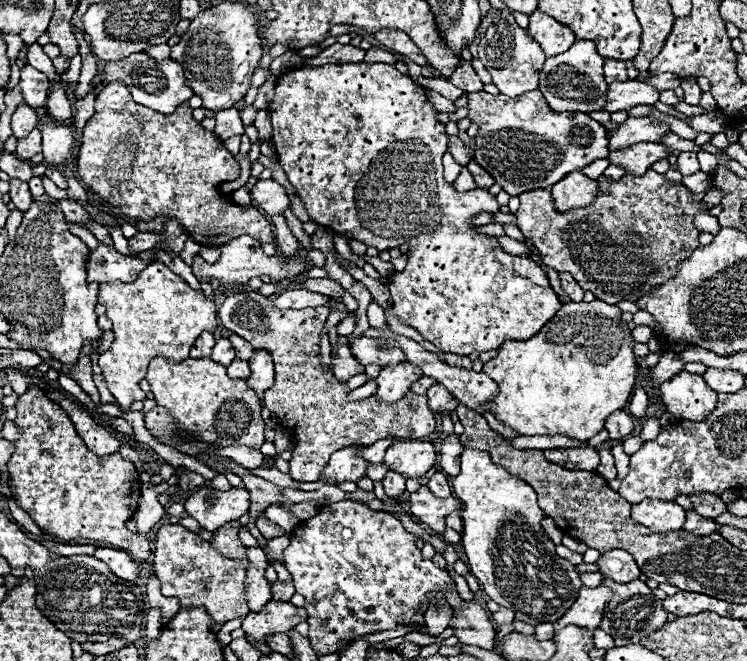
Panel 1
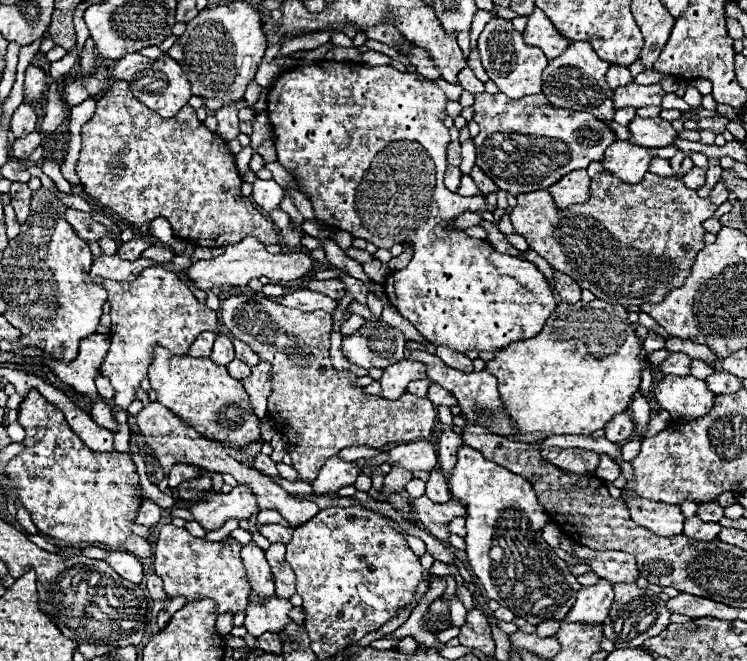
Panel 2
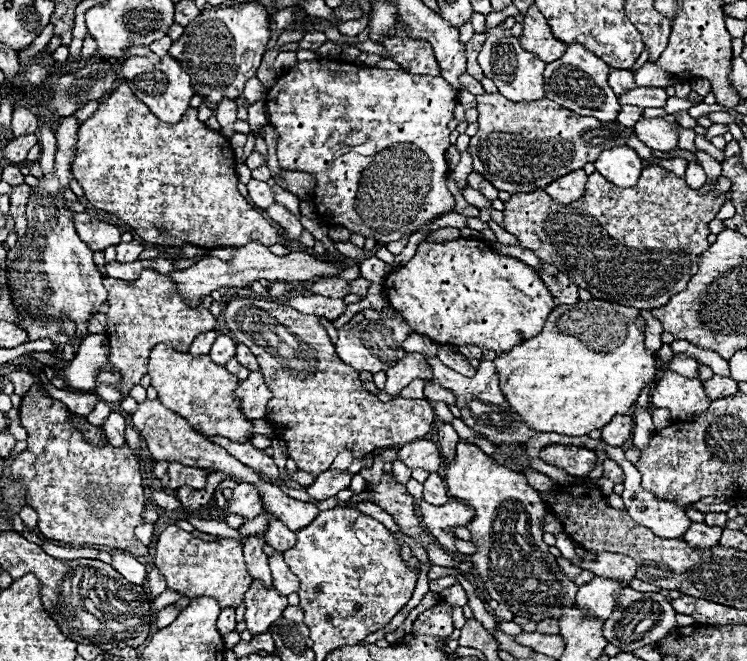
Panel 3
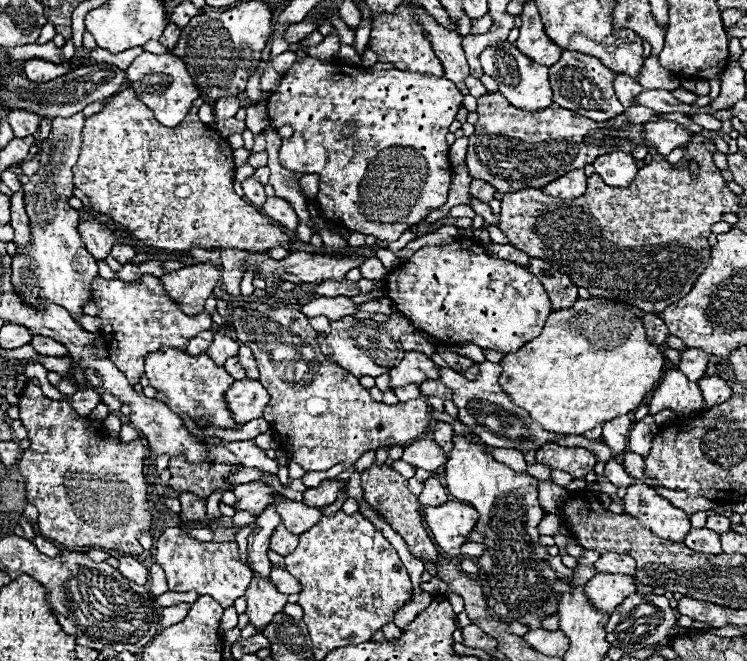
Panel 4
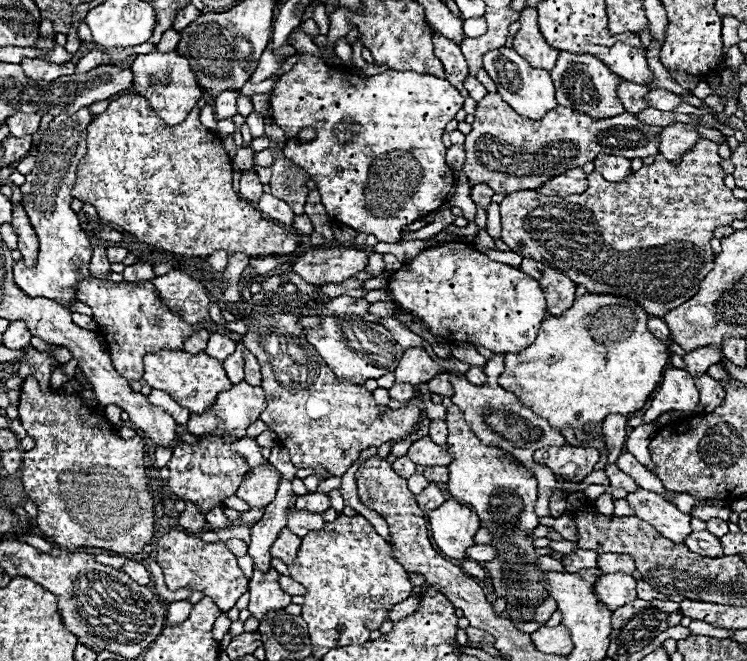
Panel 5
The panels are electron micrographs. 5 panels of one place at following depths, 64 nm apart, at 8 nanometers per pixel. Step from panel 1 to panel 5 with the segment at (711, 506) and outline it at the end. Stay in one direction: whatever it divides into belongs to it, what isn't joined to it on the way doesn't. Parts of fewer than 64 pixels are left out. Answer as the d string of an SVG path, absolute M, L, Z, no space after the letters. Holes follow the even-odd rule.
M712 518L712 520L708 520L706 522L708 524L708 532L712 532L716 538L722 538L724 534L728 534L730 530L728 530L728 522L724 522L724 520L720 520L720 518Z

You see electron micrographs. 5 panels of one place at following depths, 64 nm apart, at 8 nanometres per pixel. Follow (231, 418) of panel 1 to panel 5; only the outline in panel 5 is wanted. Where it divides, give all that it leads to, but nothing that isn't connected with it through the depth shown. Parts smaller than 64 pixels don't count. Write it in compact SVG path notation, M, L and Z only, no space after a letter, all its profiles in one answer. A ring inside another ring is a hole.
M160 350L156 354L144 356L144 380L150 388L168 392L182 408L188 408L192 414L202 414L202 410L210 408L220 392L232 386L226 378L222 362L210 358L208 354L186 354L184 350Z

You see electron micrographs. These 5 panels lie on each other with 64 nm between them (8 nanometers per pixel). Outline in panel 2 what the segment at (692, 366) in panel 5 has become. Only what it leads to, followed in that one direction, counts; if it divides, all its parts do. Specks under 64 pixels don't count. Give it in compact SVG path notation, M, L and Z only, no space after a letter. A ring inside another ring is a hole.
M670 354L662 366L660 366L660 372L662 374L676 374L676 376L686 376L690 374L690 366L692 366L692 360L686 356L686 354Z

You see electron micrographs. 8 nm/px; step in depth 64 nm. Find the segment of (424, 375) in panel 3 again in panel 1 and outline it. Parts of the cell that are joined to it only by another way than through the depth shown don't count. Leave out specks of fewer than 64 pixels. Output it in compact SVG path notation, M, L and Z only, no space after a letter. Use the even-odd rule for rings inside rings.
M400 362L398 366L384 366L380 370L380 376L376 378L378 382L376 398L384 402L396 402L404 398L412 382L420 380L422 376L424 376L422 370L412 362Z

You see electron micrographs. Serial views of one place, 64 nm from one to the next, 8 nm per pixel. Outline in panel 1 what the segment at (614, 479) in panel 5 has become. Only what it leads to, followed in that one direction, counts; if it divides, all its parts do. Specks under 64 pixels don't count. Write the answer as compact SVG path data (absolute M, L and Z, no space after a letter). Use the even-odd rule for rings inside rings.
M600 450L600 466L596 468L596 474L602 474L602 478L606 480L614 480L616 478L616 466L614 466L614 458L610 454L610 450Z

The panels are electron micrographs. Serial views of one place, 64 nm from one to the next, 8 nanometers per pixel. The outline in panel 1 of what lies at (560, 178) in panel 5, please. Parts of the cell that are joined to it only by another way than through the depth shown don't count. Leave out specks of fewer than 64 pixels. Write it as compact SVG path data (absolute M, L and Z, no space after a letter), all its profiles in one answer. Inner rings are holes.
M582 170L570 172L566 178L550 186L554 204L558 210L566 212L570 208L584 208L596 198L598 184L596 180L588 178Z

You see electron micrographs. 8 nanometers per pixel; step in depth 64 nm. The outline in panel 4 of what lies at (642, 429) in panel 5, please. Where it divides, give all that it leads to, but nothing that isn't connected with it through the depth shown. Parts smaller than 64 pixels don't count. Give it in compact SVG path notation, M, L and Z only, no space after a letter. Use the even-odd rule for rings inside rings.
M646 416L644 420L636 422L628 434L628 448L630 452L640 454L642 458L646 458L646 454L650 452L650 444L654 440L654 434L658 434L658 426L654 424L652 416Z

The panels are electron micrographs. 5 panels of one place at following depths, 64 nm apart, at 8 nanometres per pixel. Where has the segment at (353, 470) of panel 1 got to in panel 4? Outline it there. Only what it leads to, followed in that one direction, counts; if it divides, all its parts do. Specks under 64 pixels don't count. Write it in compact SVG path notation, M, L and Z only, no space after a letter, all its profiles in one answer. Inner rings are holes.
M324 480L318 488L308 488L304 492L304 500L302 502L306 502L306 506L318 506L322 510L324 506L330 506L336 500L336 494L342 488L344 488L344 482L330 484L328 480Z

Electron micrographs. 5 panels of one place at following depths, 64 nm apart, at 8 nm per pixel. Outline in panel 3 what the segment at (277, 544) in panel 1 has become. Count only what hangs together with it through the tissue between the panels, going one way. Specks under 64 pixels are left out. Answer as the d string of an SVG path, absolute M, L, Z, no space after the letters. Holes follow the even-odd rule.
M274 551L273 556L269 557L269 567L273 576L273 587L282 596L288 596L298 590L300 582L296 575L290 572L282 553Z

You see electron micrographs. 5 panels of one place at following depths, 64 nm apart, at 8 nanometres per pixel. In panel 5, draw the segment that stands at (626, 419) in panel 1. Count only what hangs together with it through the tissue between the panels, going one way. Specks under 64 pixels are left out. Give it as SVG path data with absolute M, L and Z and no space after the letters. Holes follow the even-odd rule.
M622 414L606 416L602 420L602 432L606 434L606 440L610 444L606 465L614 464L618 460L618 456L620 456L624 440L626 440L626 416L622 416Z

